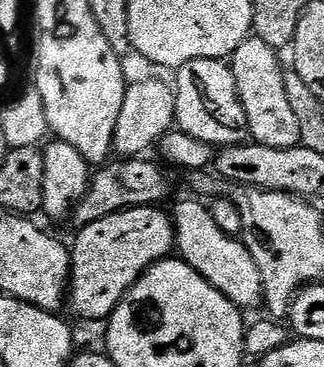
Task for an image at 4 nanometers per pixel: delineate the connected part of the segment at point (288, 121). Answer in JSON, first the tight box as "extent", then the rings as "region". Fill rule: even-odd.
{"extent":[229,37,303,149],"region":[[[249,37],[229,60],[239,100],[245,109],[250,138],[261,145],[269,145],[269,149],[298,147],[303,141],[301,121],[297,121],[297,113],[293,113],[289,96],[285,93],[285,67],[279,64],[279,55],[280,52],[265,45],[265,41]]]}

